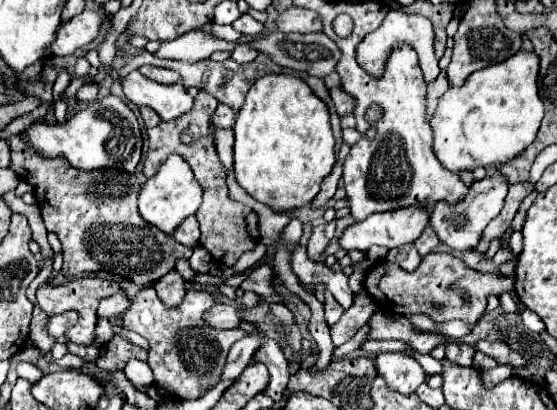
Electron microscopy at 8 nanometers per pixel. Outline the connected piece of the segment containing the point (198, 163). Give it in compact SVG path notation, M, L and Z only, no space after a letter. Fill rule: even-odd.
M200 90L190 114L186 114L174 122L160 122L158 126L150 128L148 130L150 150L148 150L148 158L144 162L144 174L146 174L146 178L154 176L170 154L180 154L190 164L198 184L204 190L202 206L196 212L196 218L200 222L200 232L202 232L200 244L212 254L212 258L216 262L232 266L234 260L238 260L238 256L242 252L252 250L258 244L260 234L258 234L258 214L252 208L244 206L242 202L232 200L228 194L226 170L218 160L216 142L214 142L212 114L216 112L218 104L220 102L214 96Z

